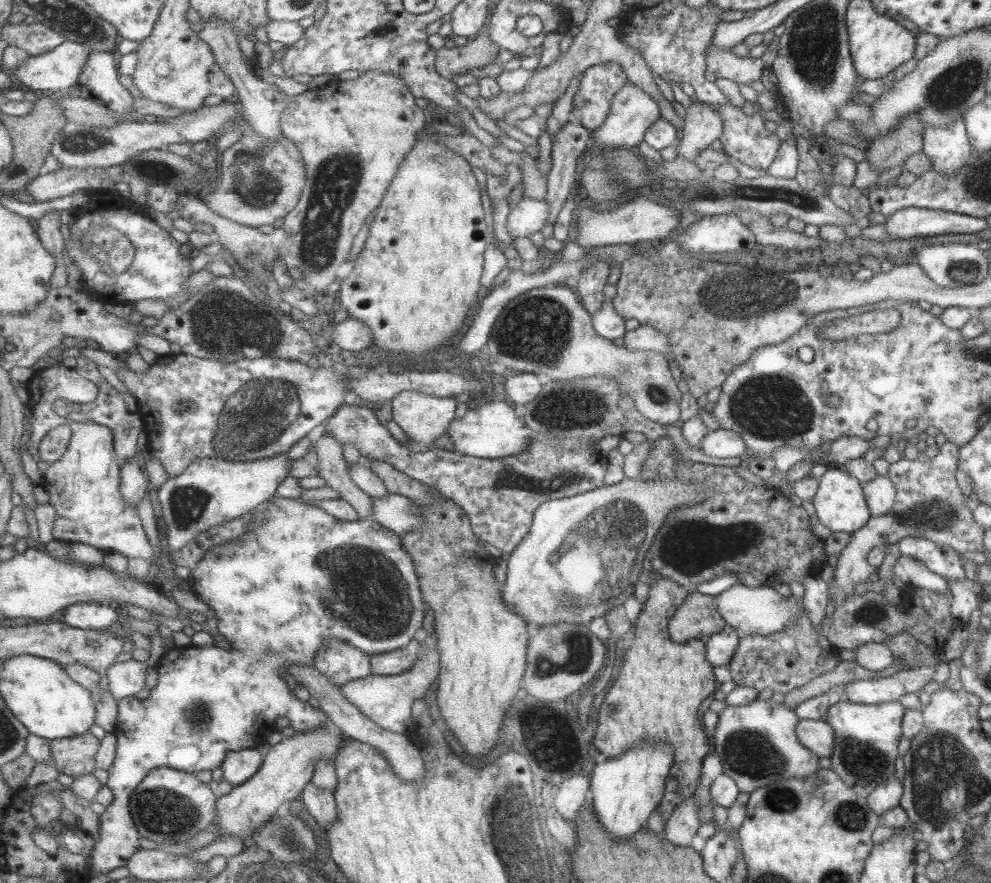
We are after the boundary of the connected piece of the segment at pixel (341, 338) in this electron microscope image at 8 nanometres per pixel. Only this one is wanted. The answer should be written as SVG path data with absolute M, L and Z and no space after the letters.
M348 317L333 326L332 340L341 349L359 352L374 344L370 328L356 318Z

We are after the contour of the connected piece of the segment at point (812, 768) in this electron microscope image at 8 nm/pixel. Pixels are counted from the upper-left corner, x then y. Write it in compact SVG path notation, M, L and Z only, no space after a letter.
M755 699L741 706L725 705L718 713L713 730L713 752L721 760L722 773L736 784L738 792L749 794L757 787L765 786L787 777L804 777L819 770L819 756L798 743L794 733L797 715L783 703Z

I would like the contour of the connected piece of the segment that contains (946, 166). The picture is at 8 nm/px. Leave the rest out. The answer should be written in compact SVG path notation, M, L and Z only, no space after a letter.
M962 119L947 128L925 127L922 151L931 160L932 170L941 176L957 173L974 155Z

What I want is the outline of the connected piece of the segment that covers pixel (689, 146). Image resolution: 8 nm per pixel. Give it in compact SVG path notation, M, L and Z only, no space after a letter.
M709 103L691 104L686 110L681 134L676 141L676 156L689 162L721 134L719 115Z

